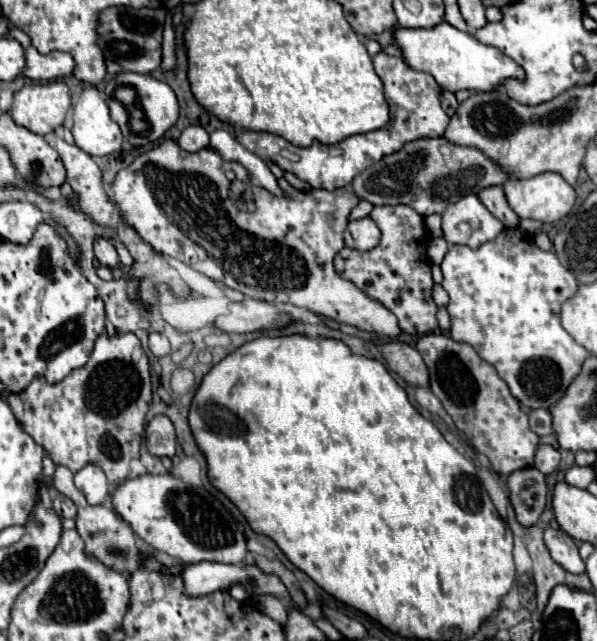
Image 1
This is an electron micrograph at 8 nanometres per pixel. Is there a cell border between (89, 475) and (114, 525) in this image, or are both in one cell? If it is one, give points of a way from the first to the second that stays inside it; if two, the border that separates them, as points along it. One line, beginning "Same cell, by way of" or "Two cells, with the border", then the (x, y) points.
Two cells, with the border (74, 473), (76, 488), (81, 490), (81, 493), (84, 493), (88, 504), (97, 506), (106, 503)

